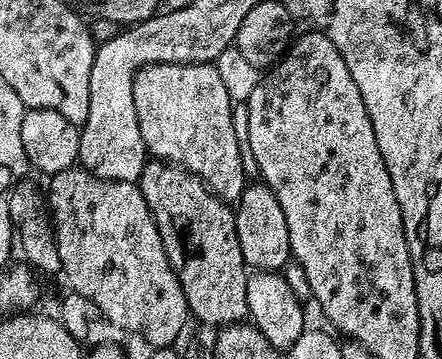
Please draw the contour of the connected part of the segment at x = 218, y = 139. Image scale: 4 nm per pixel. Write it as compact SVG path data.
M214 63L151 64L141 68L133 82L133 106L137 106L141 138L154 159L177 164L198 176L220 200L238 201L249 183L243 173L245 152L231 113L231 95Z

